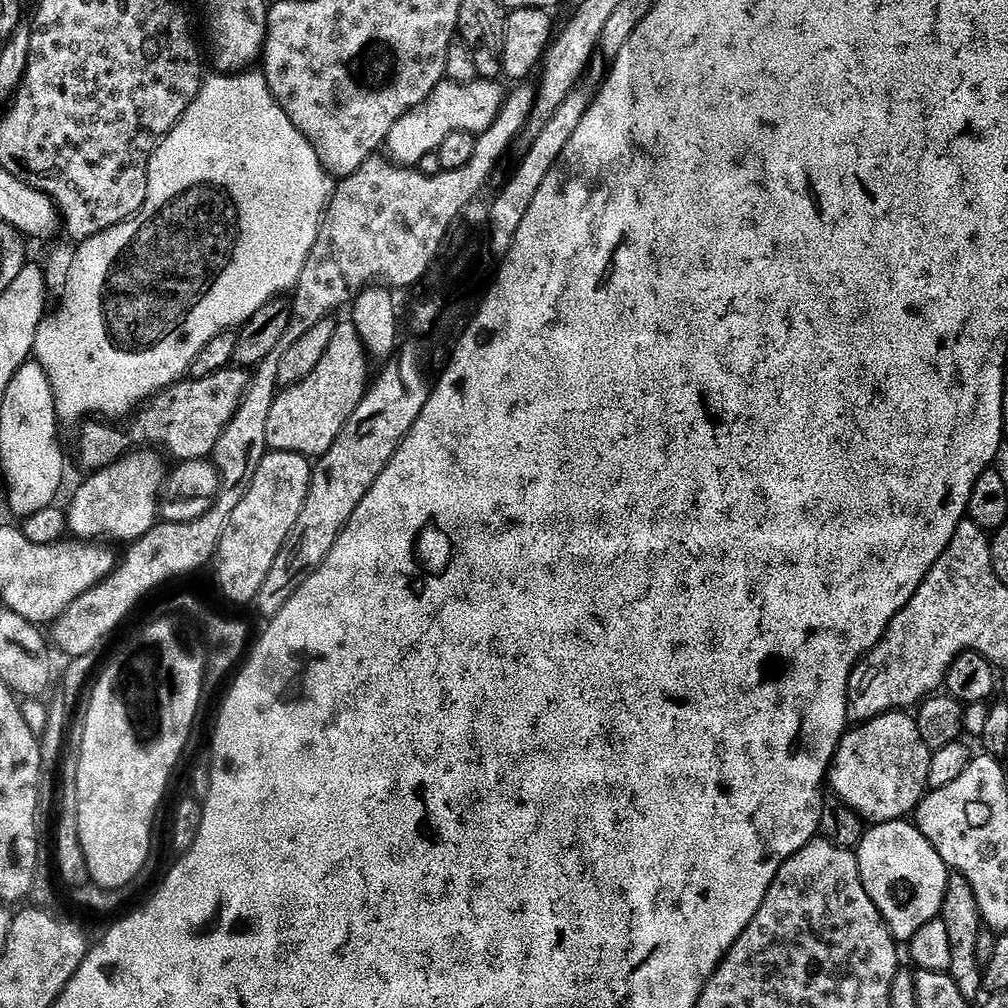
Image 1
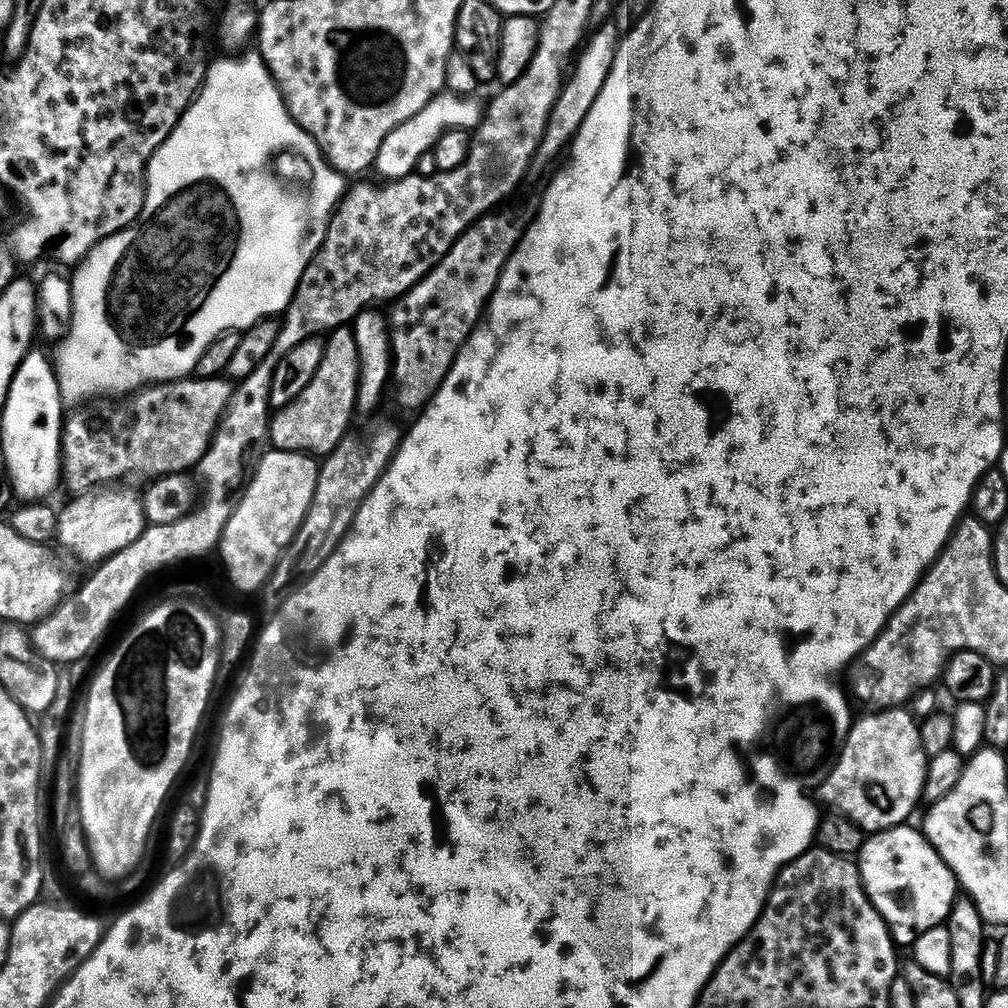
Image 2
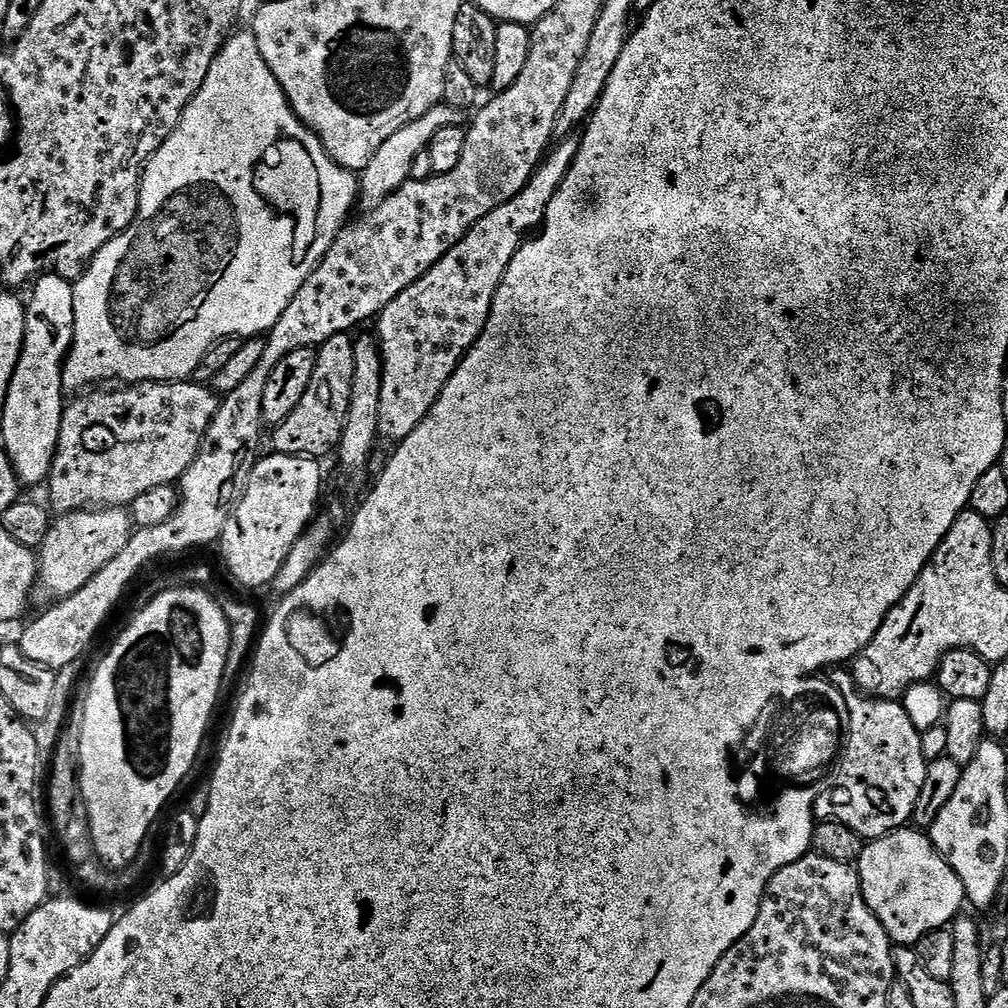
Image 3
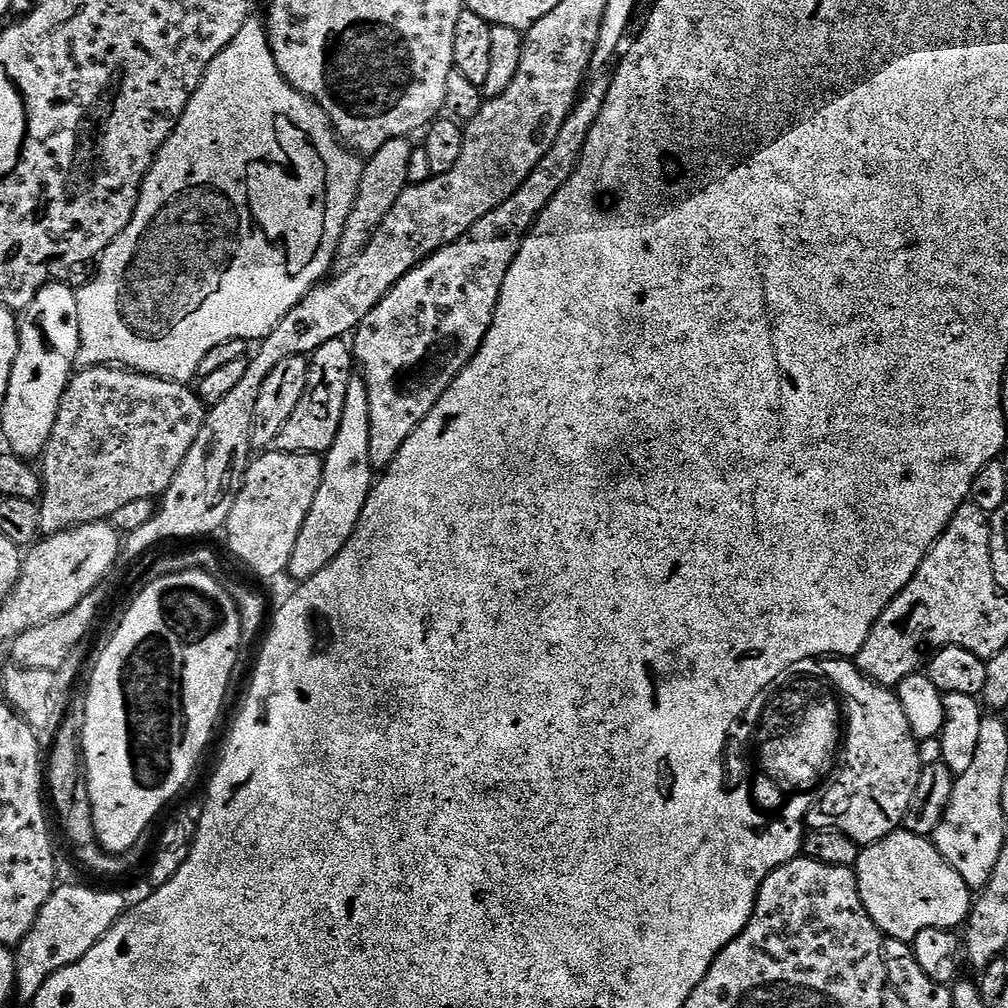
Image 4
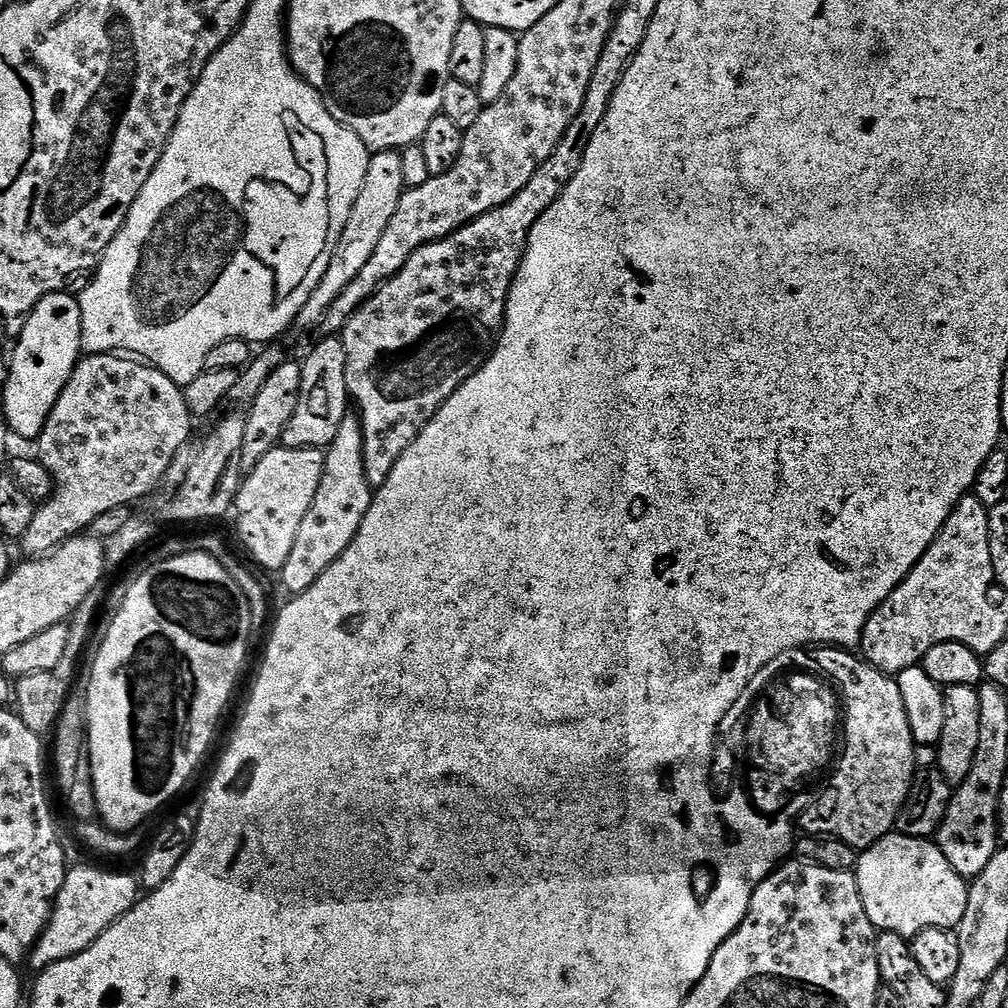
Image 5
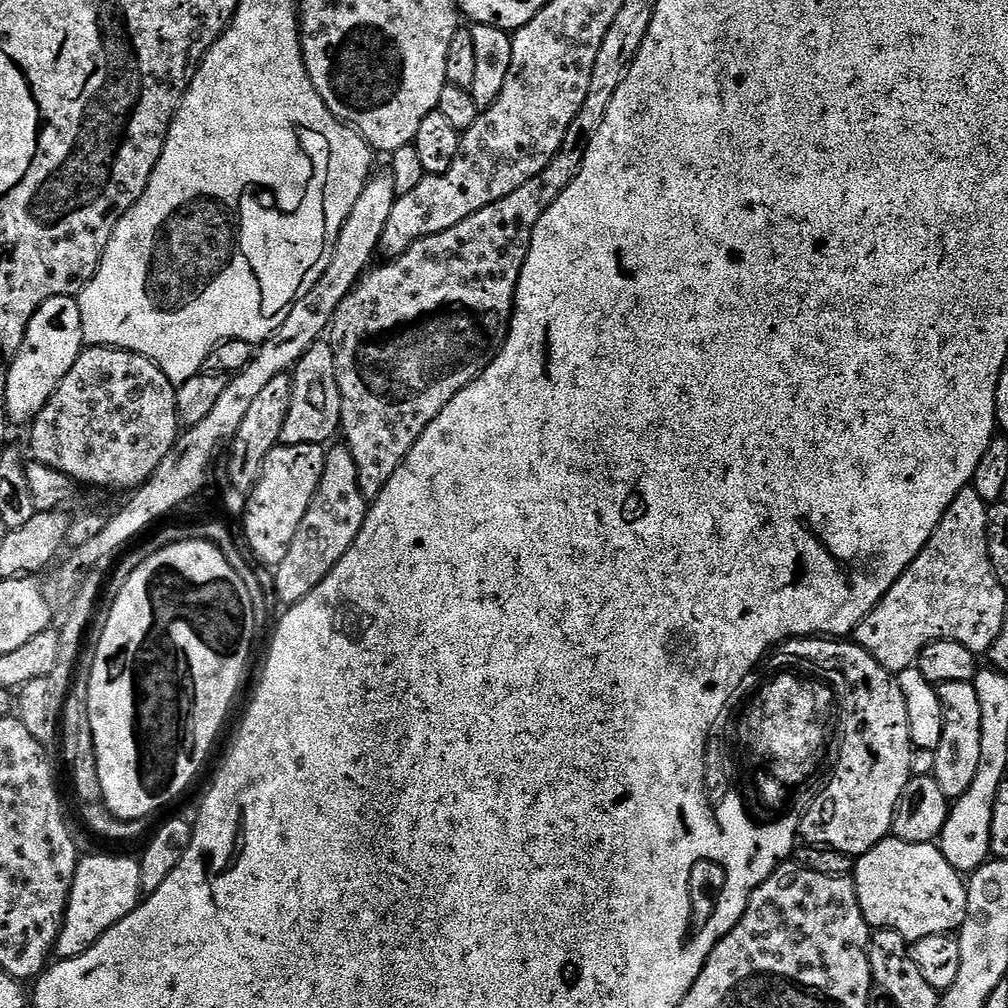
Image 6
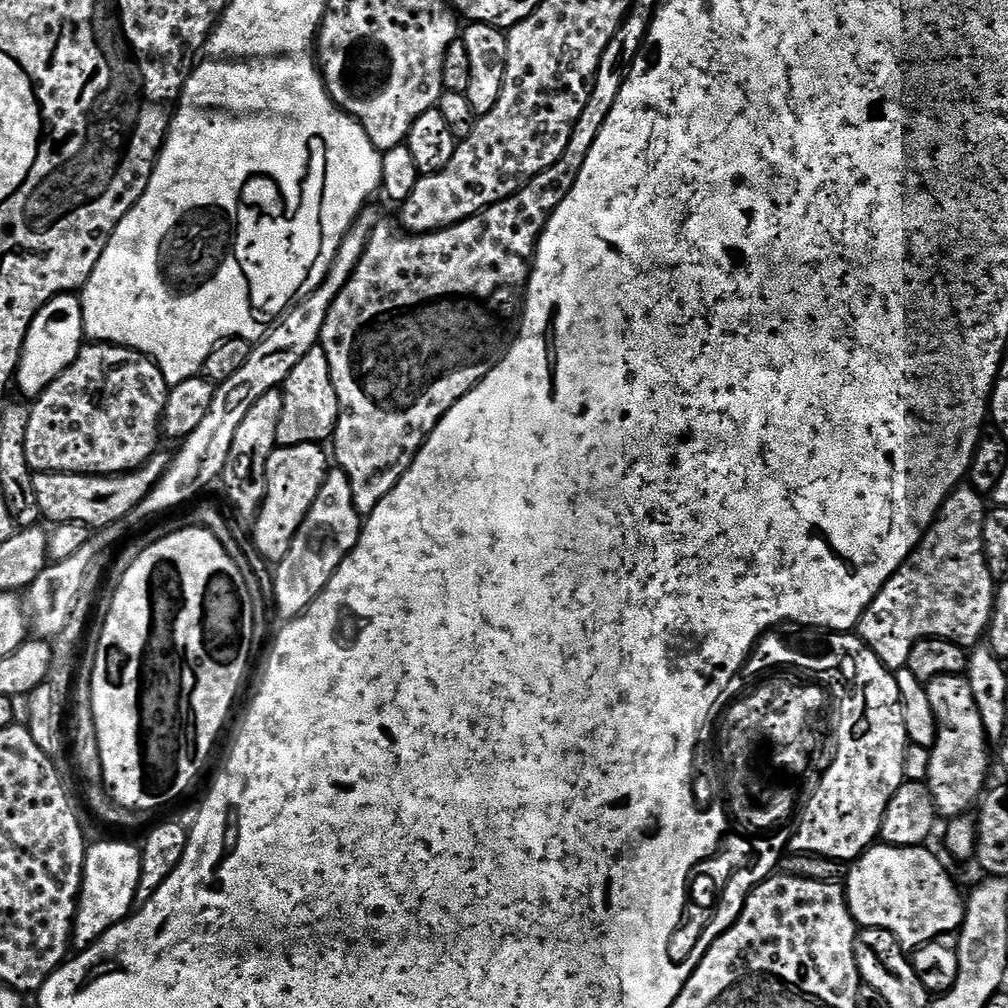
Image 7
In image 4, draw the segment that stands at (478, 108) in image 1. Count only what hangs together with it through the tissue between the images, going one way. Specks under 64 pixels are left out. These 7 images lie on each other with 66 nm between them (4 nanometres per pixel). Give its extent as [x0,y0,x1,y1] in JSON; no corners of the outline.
[338,139,412,262]

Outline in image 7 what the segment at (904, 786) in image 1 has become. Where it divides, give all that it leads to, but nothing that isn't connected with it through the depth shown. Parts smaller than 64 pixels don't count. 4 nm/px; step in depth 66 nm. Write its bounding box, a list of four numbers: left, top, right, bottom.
[762,631,910,862]

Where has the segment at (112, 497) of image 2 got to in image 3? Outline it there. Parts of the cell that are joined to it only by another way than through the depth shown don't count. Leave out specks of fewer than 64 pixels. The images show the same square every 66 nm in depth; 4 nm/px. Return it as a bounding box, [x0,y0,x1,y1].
[38,506,134,598]

